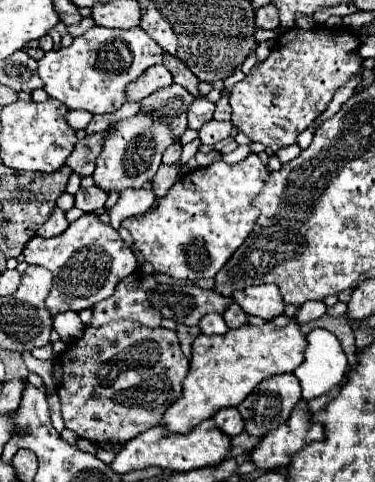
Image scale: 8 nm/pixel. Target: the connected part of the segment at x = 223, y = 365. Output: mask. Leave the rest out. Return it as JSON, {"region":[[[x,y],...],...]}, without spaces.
{"region":[[[279,315],[277,319],[259,327],[245,325],[231,329],[227,335],[199,335],[193,341],[193,357],[187,377],[183,379],[183,391],[165,415],[161,425],[171,433],[189,433],[201,421],[211,419],[223,407],[237,407],[249,391],[265,377],[291,373],[299,367],[305,349],[305,335],[301,335],[293,317]]]}

